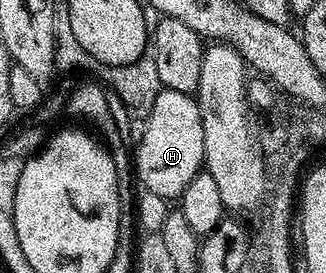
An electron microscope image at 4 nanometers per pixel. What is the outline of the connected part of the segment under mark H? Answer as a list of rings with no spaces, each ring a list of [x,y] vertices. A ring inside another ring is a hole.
[[[160,88],[146,117],[147,126],[139,137],[139,146],[133,149],[134,172],[139,172],[139,181],[146,192],[178,199],[204,168],[205,131],[198,100],[189,93]]]

